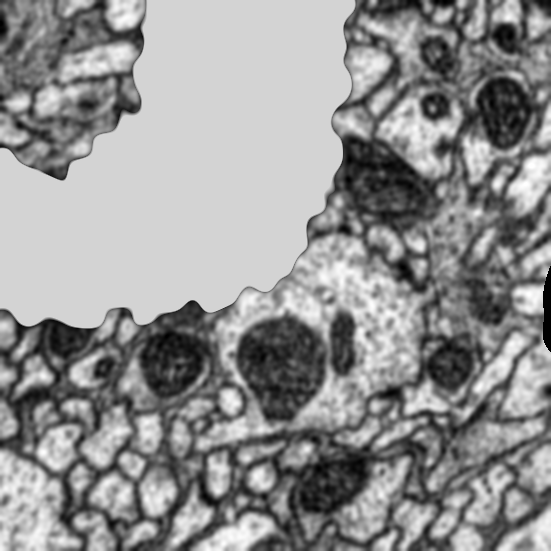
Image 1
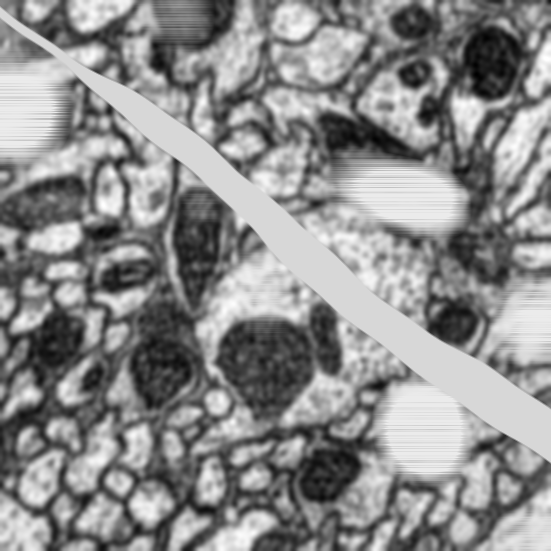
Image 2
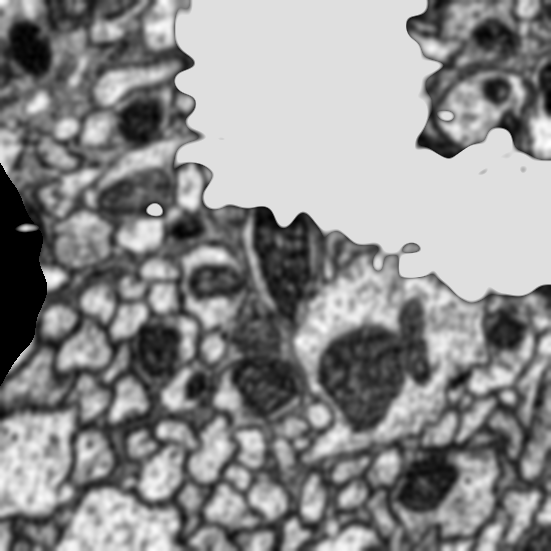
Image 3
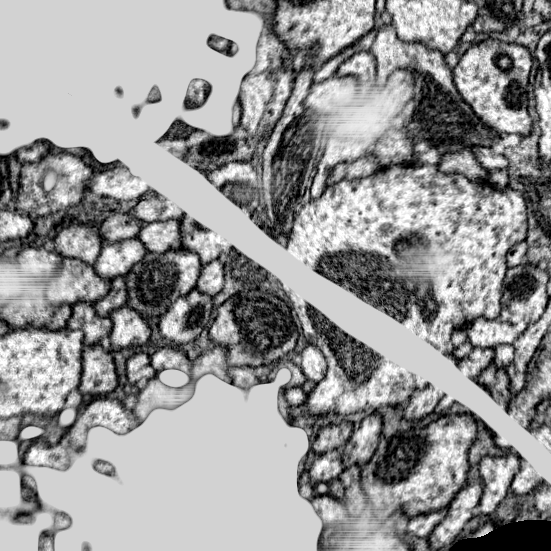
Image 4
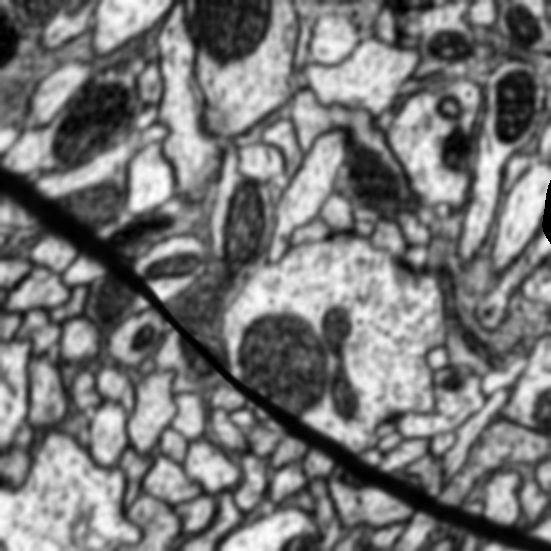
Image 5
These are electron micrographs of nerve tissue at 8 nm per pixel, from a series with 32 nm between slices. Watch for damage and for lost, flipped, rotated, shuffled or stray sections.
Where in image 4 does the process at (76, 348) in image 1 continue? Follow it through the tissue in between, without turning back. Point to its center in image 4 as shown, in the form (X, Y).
(153, 285)

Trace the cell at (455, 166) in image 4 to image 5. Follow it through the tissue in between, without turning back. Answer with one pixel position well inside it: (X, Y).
(386, 236)

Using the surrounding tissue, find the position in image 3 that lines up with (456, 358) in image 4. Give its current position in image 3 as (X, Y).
(456, 416)

